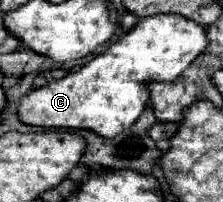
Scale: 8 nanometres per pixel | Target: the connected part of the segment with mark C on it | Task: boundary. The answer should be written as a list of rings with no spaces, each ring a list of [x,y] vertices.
[[[149,16],[81,70],[25,94],[17,106],[19,120],[41,128],[83,128],[103,138],[117,136],[147,108],[147,84],[179,78],[205,46],[207,28],[187,22],[183,16]]]

